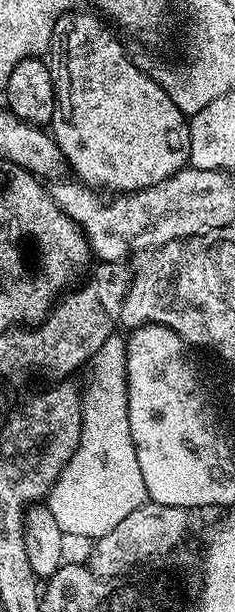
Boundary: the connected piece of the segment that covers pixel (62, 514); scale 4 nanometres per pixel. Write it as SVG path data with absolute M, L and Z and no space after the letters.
M115 332L104 340L104 348L96 352L89 367L90 379L81 387L82 435L78 451L60 472L48 499L56 524L71 539L93 539L94 526L114 528L124 516L148 501L128 420L127 364L126 338Z

